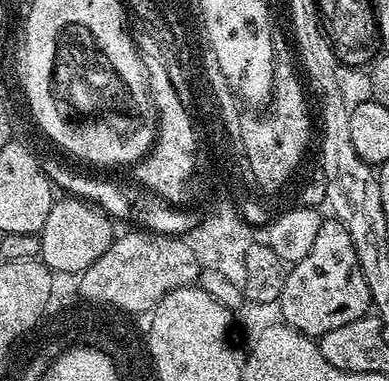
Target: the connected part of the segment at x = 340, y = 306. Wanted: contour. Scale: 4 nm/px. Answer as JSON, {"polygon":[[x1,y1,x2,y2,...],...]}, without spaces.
{"polygon":[[335,220,321,221,310,252,306,252,306,256,302,256,302,260,295,262,285,273,284,287,278,299,283,325,292,326,309,338,319,340,326,332,334,332,334,328,342,328,342,324,350,324,350,320,365,317,371,301,370,288,366,288,366,276,362,276,358,252,354,252,354,240,350,240,350,232]]}

